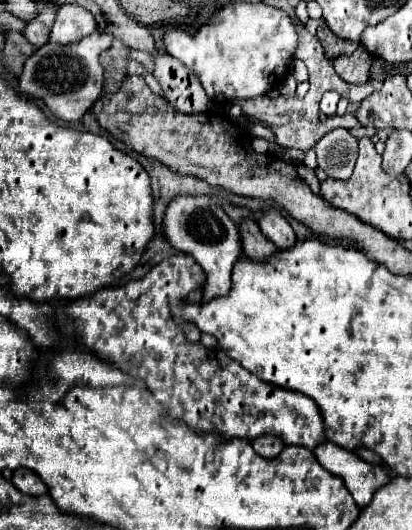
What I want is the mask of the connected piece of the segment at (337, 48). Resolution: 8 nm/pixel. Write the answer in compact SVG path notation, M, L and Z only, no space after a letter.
M325 23L319 25L317 37L319 37L319 41L321 41L321 45L323 45L323 49L325 49L325 53L327 53L327 57L329 57L331 61L337 59L339 55L353 53L353 51L359 47L357 41L343 41L343 39L337 37L335 33L331 33L331 29L329 29Z

